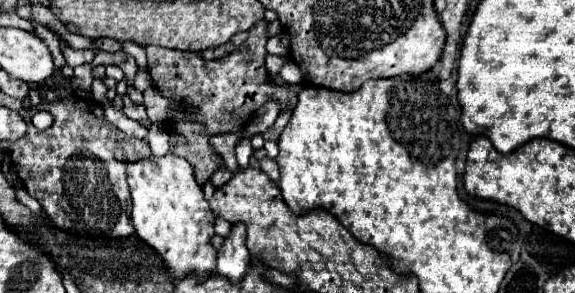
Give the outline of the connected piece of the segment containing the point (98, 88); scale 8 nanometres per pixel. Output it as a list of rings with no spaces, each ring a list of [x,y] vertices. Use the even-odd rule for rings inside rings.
[[[94,80],[92,82],[92,96],[95,101],[102,104],[104,108],[109,108],[113,106],[111,101],[106,99],[106,92],[108,92],[108,88],[104,85],[104,82],[100,82],[100,80]]]

